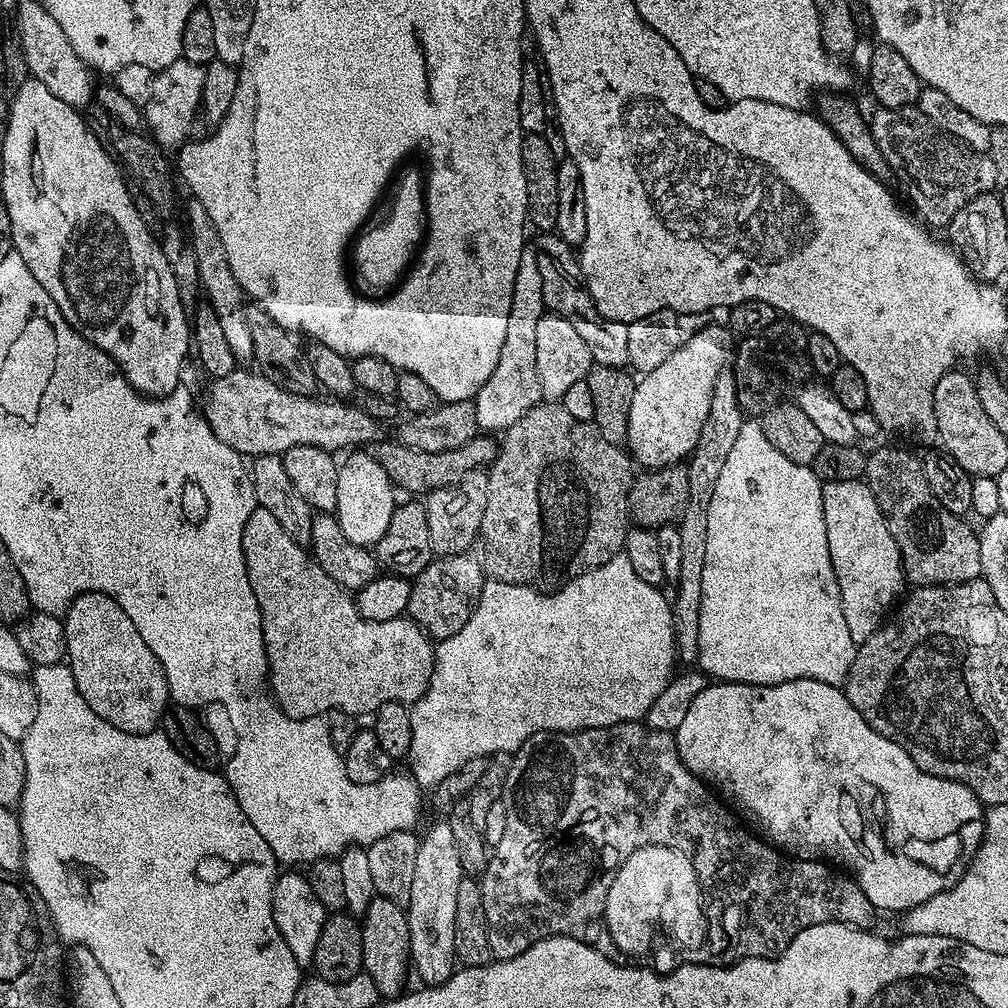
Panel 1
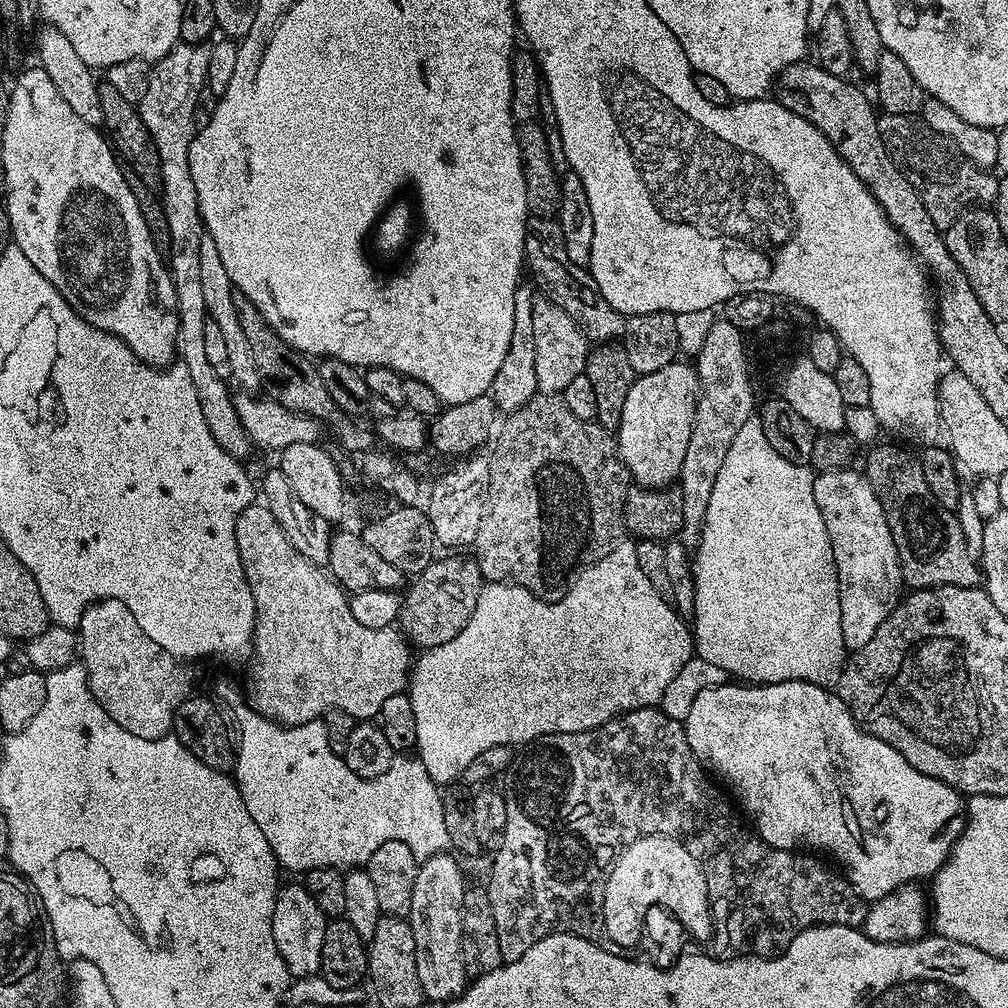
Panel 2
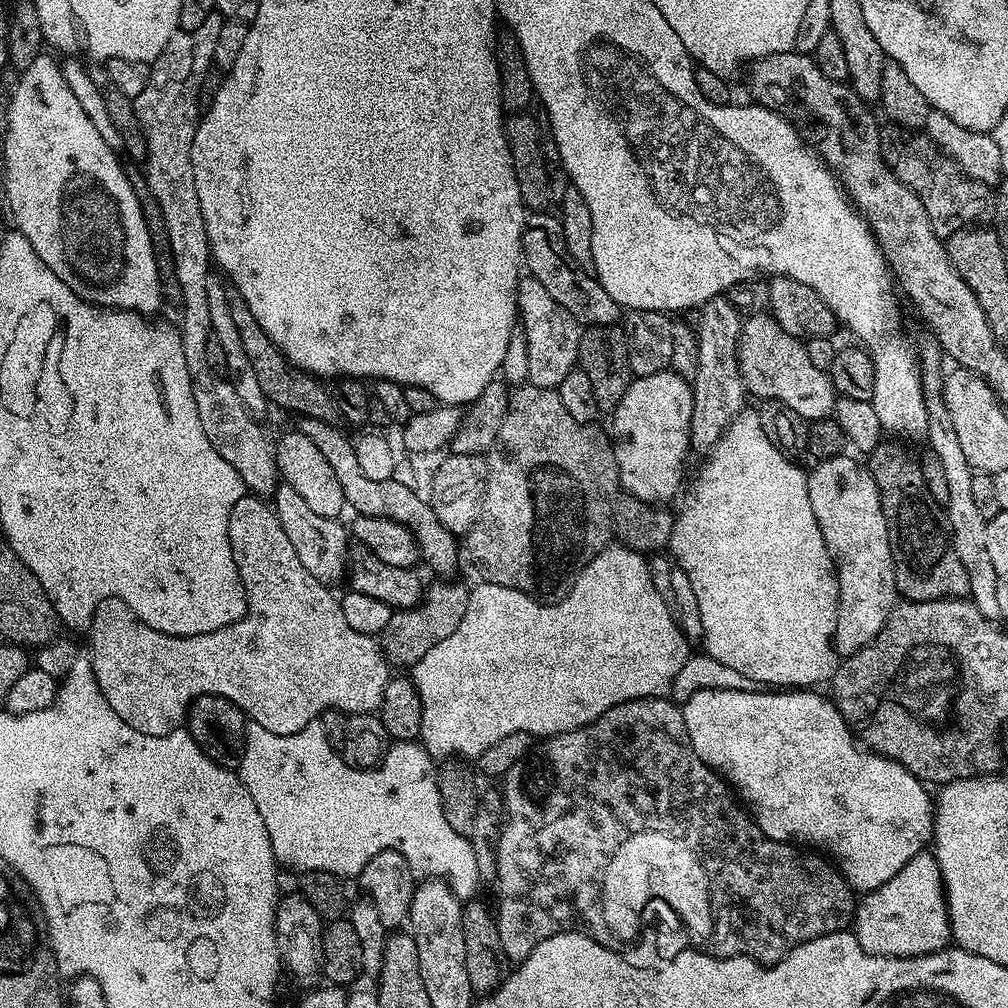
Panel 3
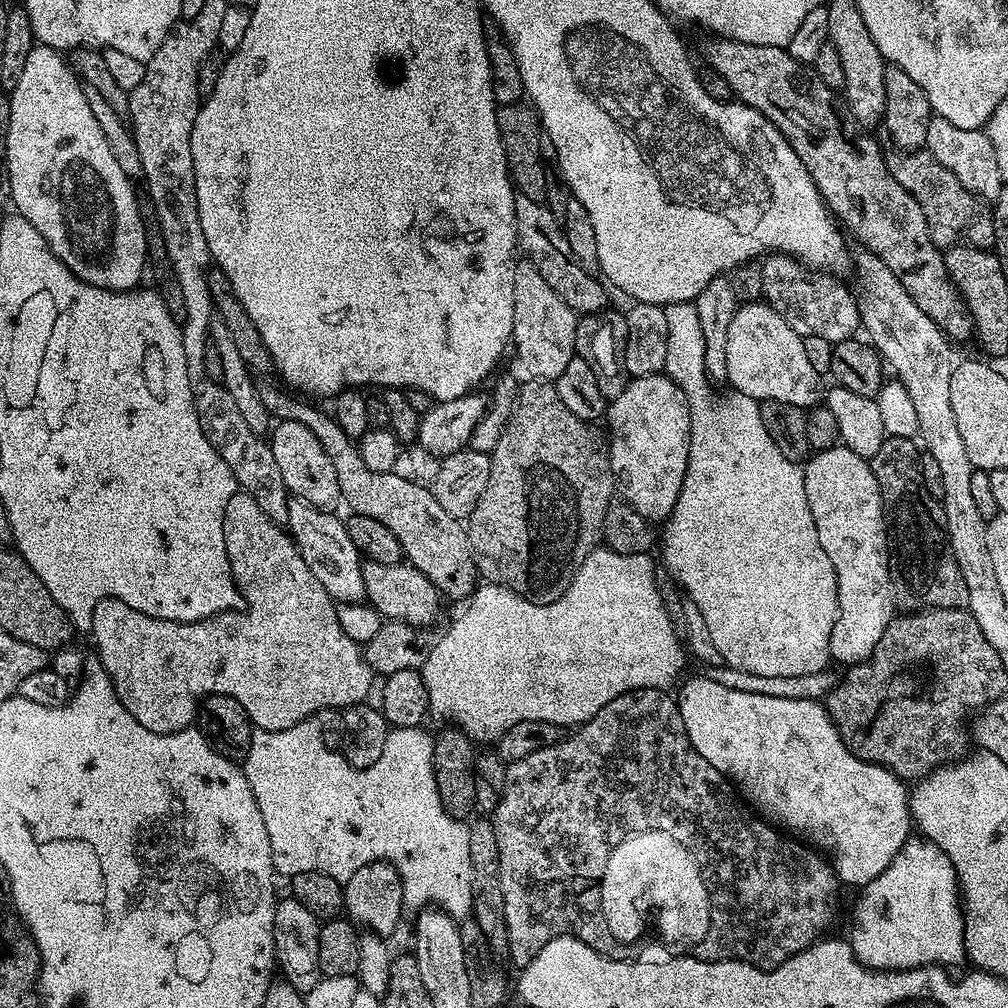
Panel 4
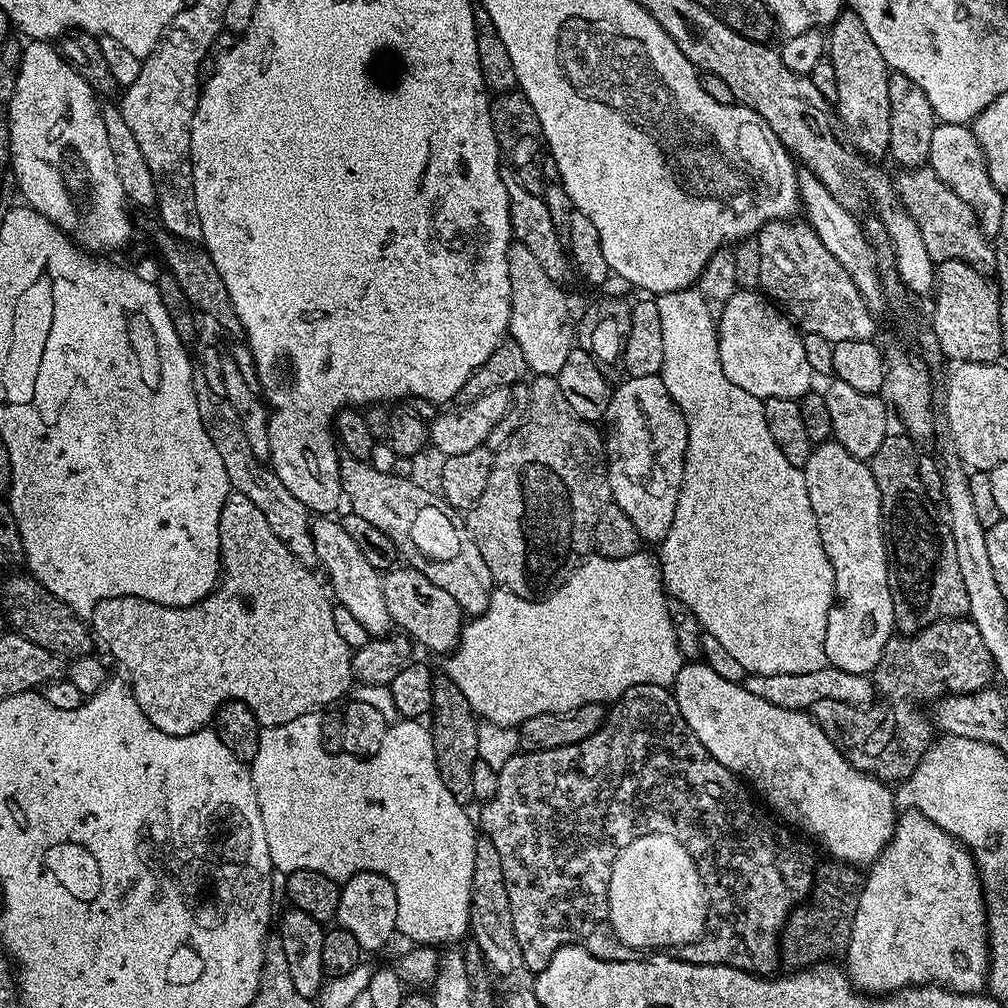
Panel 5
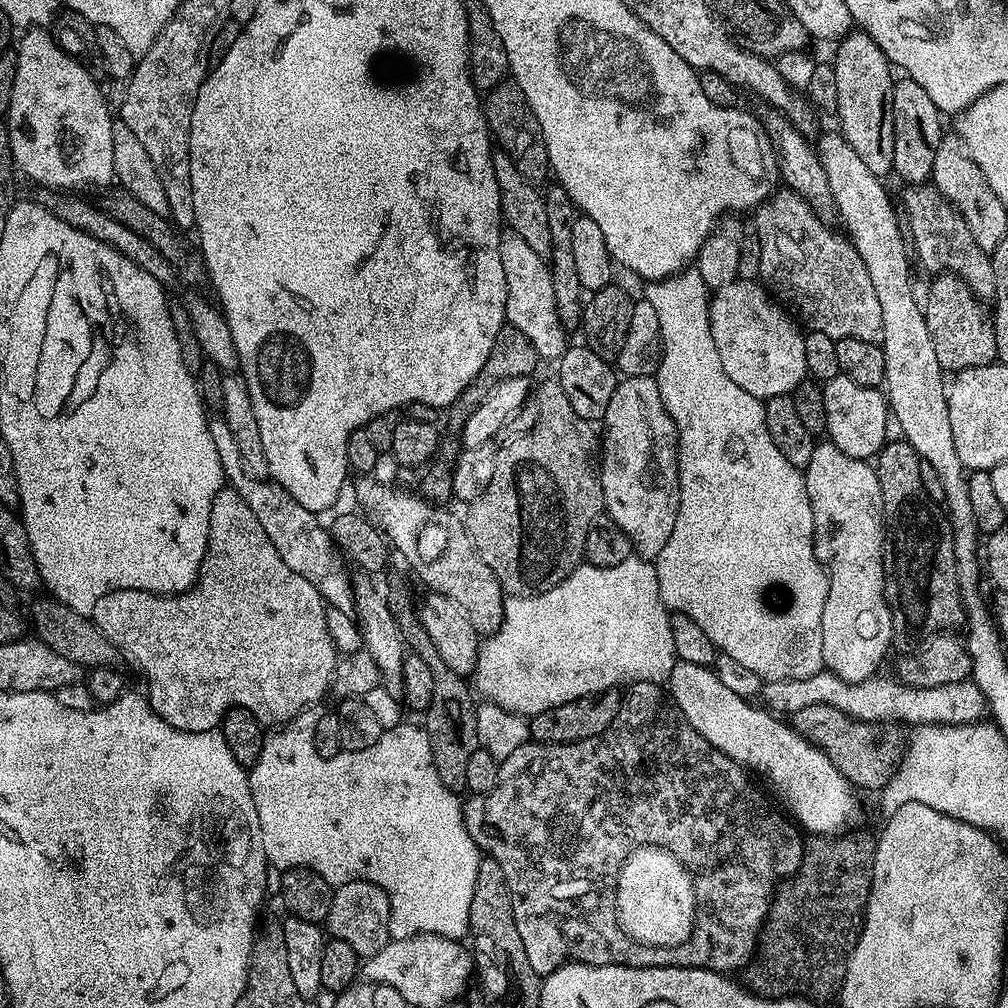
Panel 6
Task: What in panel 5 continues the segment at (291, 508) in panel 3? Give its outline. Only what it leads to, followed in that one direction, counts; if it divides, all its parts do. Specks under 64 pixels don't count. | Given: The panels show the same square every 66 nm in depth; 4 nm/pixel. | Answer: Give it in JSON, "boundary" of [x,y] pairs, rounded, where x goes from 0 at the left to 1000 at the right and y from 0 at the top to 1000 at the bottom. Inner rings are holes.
{"boundary":[[[313,514],[309,517],[310,541],[313,547],[313,559],[321,563],[320,570],[323,575],[325,570],[324,578],[332,598],[347,605],[347,609],[351,609],[351,613],[355,613],[355,617],[363,621],[366,632],[379,633],[388,626],[390,617],[383,602],[382,590],[379,589],[378,570],[367,558],[363,558],[359,546],[355,546],[352,541],[351,534],[343,530],[340,519],[336,515],[329,515],[333,514]]]}

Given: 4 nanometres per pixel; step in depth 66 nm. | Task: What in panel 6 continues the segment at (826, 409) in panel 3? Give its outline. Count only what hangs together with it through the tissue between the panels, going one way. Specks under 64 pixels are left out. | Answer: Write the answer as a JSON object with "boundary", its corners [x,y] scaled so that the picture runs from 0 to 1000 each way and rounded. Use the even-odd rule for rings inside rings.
{"boundary":[[[731,276],[720,284],[709,287],[702,299],[702,311],[704,331],[708,331],[708,343],[712,343],[716,367],[720,367],[720,375],[724,375],[728,383],[740,387],[740,391],[750,393],[756,399],[765,393],[781,393],[789,389],[792,382],[802,373],[799,330],[792,324],[791,318],[750,278]]]}

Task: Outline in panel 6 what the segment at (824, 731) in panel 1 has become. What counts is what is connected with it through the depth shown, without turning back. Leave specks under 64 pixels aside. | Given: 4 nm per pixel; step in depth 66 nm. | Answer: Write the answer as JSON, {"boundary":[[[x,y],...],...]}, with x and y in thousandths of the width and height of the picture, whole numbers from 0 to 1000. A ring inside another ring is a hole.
{"boundary":[[[672,654],[662,673],[661,686],[677,704],[685,720],[688,720],[688,724],[692,724],[692,728],[696,728],[696,732],[700,732],[704,740],[716,744],[716,748],[720,748],[728,756],[735,758],[743,767],[751,766],[752,769],[759,770],[766,777],[767,784],[774,789],[775,796],[779,798],[777,801],[781,803],[784,810],[784,805],[786,805],[785,813],[799,826],[806,825],[802,827],[826,830],[836,826],[840,822],[837,821],[840,817],[845,817],[852,812],[853,794],[849,791],[850,783],[835,769],[831,760],[823,756],[823,752],[816,744],[811,738],[805,738],[796,728],[792,728],[781,713],[763,706],[761,702],[745,693],[728,688],[728,685],[723,685],[717,679],[716,673],[712,673],[705,662],[688,660],[686,657]]]}

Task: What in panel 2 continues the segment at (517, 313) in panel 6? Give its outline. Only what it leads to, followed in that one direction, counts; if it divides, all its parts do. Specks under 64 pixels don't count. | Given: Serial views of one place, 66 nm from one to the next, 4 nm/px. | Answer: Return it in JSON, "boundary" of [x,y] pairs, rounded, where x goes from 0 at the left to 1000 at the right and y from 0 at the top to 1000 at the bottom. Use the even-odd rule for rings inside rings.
{"boundary":[[[542,296],[529,301],[530,312],[530,375],[532,388],[537,393],[556,393],[565,383],[568,375],[579,372],[583,358],[585,338],[579,329],[553,302],[547,302]]]}

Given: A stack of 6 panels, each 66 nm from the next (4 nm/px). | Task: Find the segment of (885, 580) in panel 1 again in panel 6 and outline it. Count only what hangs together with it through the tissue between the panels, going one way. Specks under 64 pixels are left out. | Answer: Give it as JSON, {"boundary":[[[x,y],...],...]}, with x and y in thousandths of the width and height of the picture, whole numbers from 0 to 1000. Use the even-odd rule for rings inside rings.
{"boundary":[[[823,438],[811,439],[808,450],[804,450],[804,458],[796,467],[800,478],[800,490],[804,494],[804,506],[808,510],[806,541],[810,547],[810,552],[813,554],[813,559],[817,561],[817,565],[821,569],[821,592],[815,609],[815,653],[817,654],[817,663],[822,667],[831,669],[831,673],[835,673],[839,677],[855,677],[874,666],[873,658],[876,657],[877,650],[881,647],[881,642],[886,642],[887,639],[885,634],[885,606],[881,604],[881,594],[877,591],[877,541],[879,533],[877,531],[875,486],[869,473],[868,463],[862,457],[843,454],[843,450],[835,450],[835,446],[831,446]]]}

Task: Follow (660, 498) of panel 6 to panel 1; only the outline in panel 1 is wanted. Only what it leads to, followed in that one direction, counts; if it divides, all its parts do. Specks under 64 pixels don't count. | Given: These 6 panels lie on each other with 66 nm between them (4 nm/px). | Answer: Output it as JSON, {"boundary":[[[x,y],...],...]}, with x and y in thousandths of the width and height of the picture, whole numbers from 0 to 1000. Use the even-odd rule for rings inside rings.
{"boundary":[[[706,321],[682,334],[657,359],[631,377],[629,399],[625,399],[625,427],[622,447],[636,465],[663,464],[686,452],[704,411],[706,388],[728,349],[728,333],[721,324]]]}

